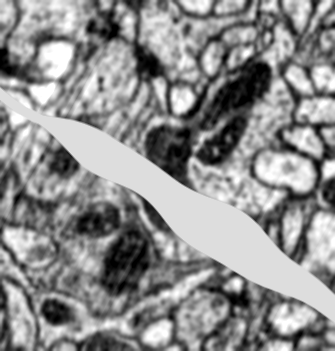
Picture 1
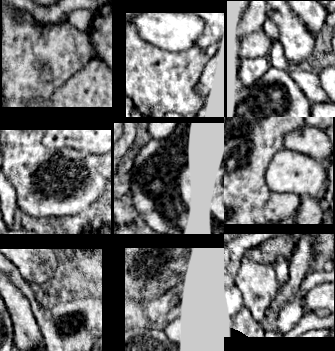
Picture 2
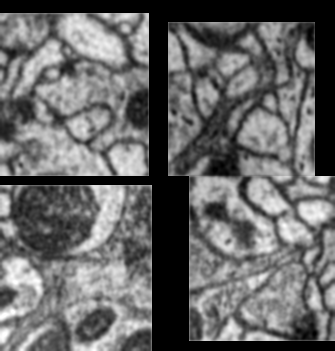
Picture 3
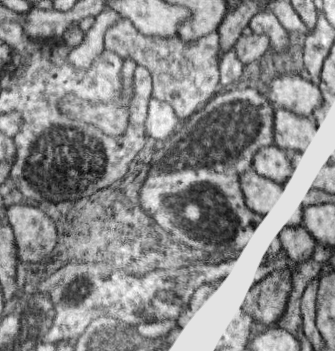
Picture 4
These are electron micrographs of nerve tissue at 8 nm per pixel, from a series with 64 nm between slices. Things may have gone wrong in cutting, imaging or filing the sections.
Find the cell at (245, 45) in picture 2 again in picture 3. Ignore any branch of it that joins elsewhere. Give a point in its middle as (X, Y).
(240, 86)

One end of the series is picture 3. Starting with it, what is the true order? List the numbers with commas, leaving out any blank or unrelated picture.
3, 4, 2, 1

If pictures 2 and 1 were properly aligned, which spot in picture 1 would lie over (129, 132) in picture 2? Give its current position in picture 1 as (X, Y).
(147, 94)

